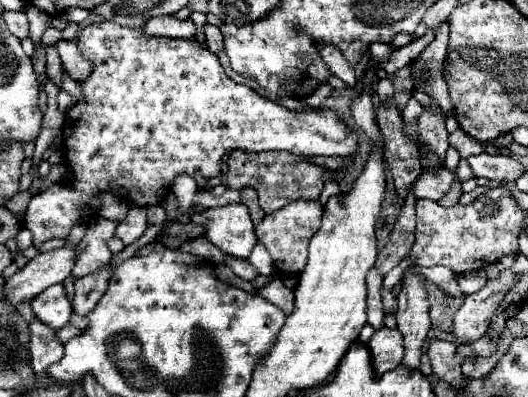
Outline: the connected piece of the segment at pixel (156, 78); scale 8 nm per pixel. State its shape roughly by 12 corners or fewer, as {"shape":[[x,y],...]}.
{"shape":[[103,22],[65,120],[71,182],[31,198],[39,248],[101,196],[163,204],[225,156],[349,156],[195,38]]}

